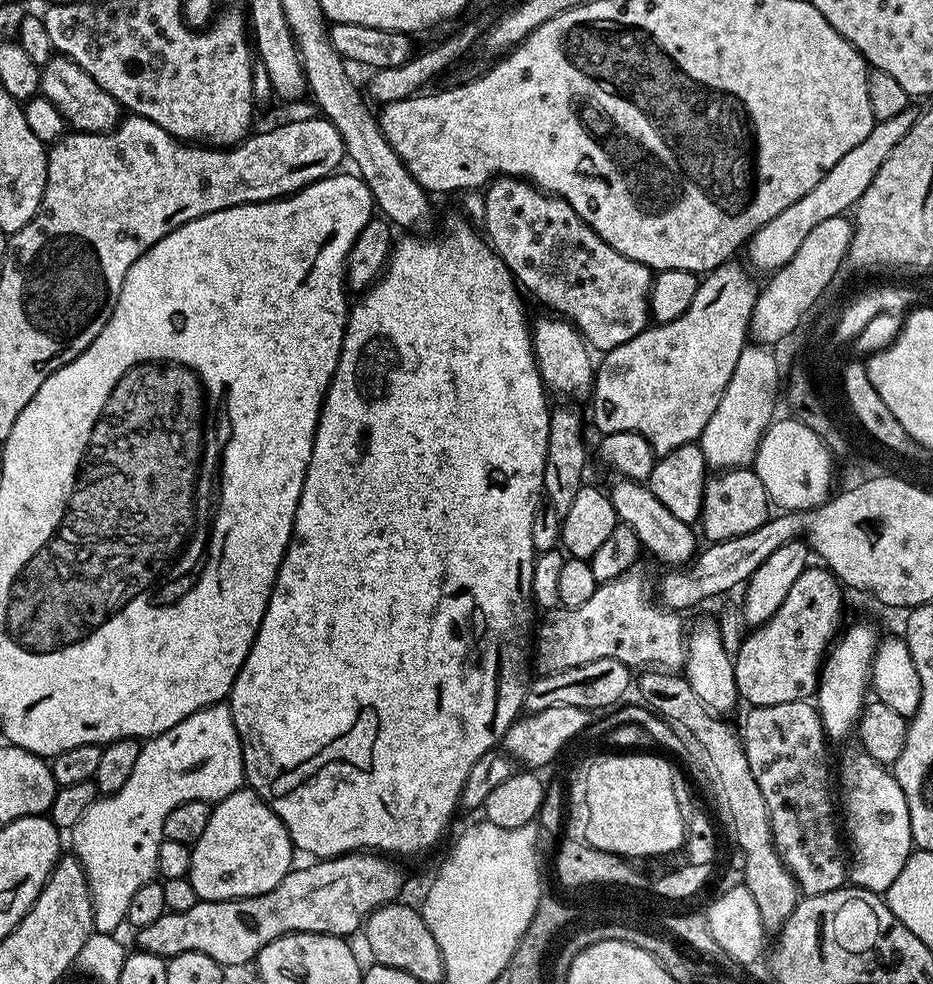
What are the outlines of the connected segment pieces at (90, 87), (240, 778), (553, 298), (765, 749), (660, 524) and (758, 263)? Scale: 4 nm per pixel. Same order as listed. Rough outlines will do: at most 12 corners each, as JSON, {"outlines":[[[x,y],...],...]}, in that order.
{"outlines":[[[53,54],[39,95],[77,132],[108,132],[118,101],[78,62]],[[227,703],[143,741],[70,829],[95,931],[157,879],[166,814],[245,787]],[[519,176],[482,195],[517,285],[609,352],[649,328],[653,269]],[[749,707],[744,753],[804,896],[845,887],[820,709]],[[647,483],[610,488],[616,519],[641,549],[687,565],[698,551],[693,525],[674,518]],[[917,115],[878,120],[746,245],[777,272],[826,218],[851,213]]]}

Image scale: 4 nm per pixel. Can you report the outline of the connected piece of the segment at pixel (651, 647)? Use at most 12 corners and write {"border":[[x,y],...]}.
{"border":[[639,570],[543,613],[534,668],[680,670],[686,627]]}

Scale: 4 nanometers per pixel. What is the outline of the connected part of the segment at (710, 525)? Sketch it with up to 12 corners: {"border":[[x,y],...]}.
{"border":[[751,467],[705,483],[698,528],[708,542],[738,538],[770,519]]}

